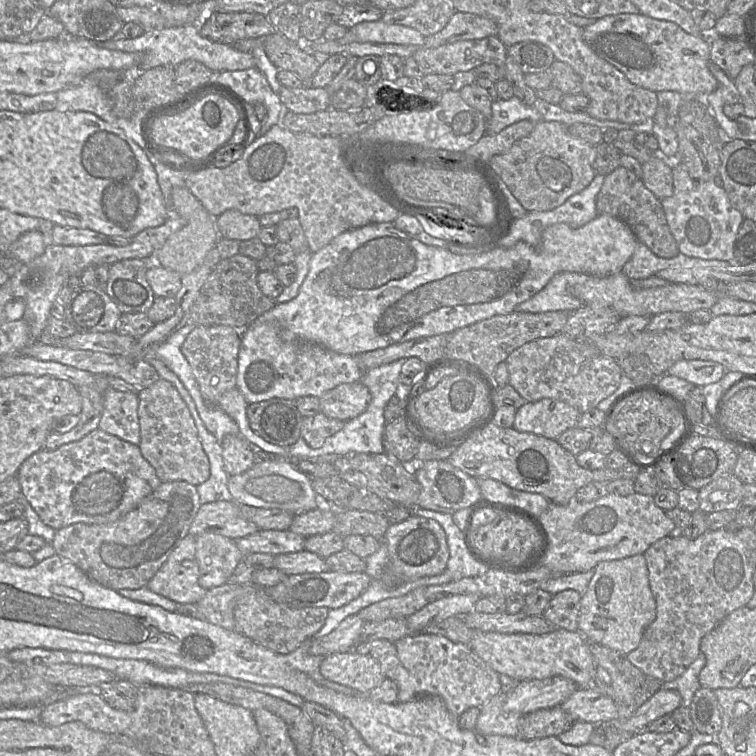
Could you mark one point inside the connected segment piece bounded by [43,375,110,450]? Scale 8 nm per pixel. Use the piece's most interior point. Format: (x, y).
(92, 397)

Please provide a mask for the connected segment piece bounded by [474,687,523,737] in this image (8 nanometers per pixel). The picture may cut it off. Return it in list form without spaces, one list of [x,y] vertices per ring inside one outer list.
[[[502,689],[480,707],[480,714],[474,728],[479,734],[519,737],[519,723],[522,715],[506,712],[504,703],[508,689]]]

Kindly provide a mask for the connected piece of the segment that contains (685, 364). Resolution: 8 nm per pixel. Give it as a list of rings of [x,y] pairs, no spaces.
[[[682,359],[675,362],[666,374],[682,378],[694,386],[703,387],[720,381],[725,372],[725,367],[718,362]]]

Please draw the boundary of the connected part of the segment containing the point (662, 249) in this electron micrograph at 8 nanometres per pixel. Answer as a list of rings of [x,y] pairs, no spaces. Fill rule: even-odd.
[[[620,165],[604,177],[596,197],[597,214],[611,215],[629,226],[638,242],[646,245],[661,258],[673,258],[680,251],[667,224],[661,201],[644,185],[632,171]]]

